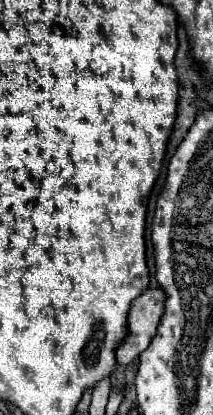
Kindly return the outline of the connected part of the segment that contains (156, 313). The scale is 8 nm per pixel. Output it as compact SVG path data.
M148 289L138 299L134 299L130 307L130 333L126 341L118 347L116 359L120 365L132 363L156 337L158 325L162 321L166 309L166 293L164 289Z

